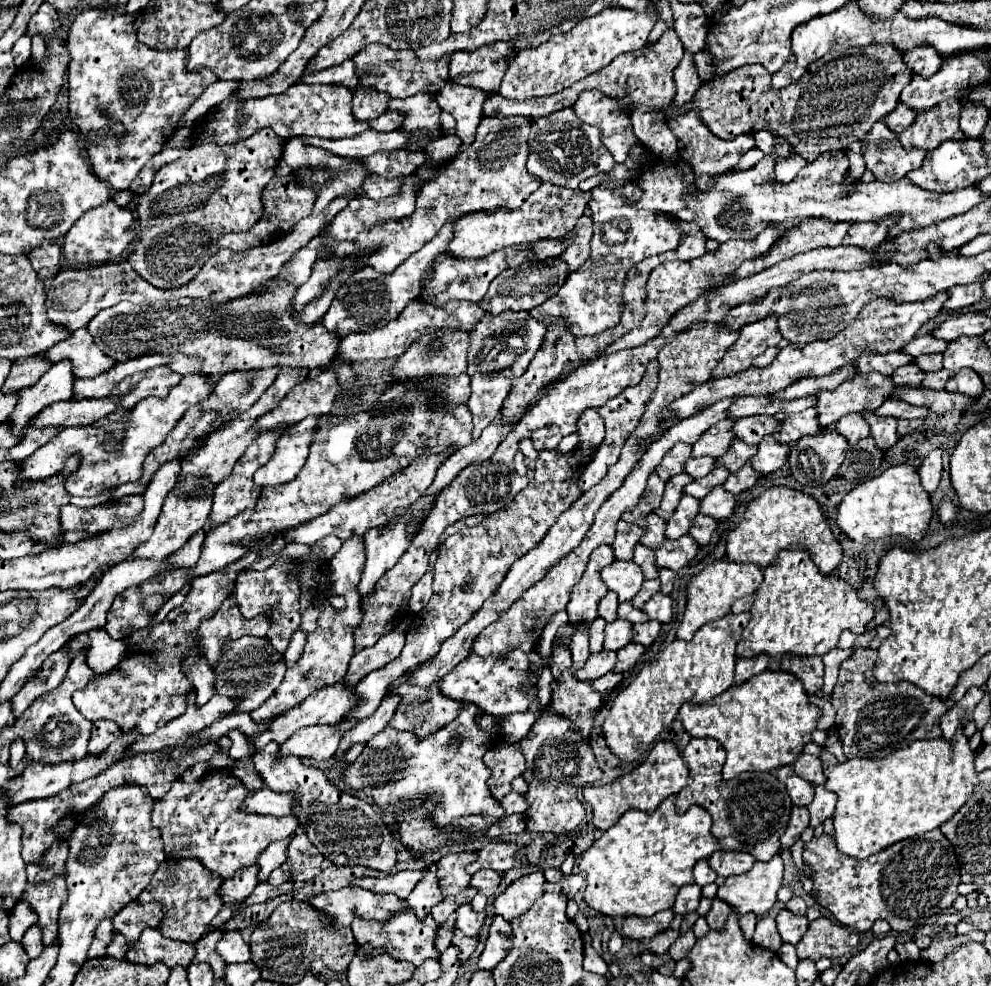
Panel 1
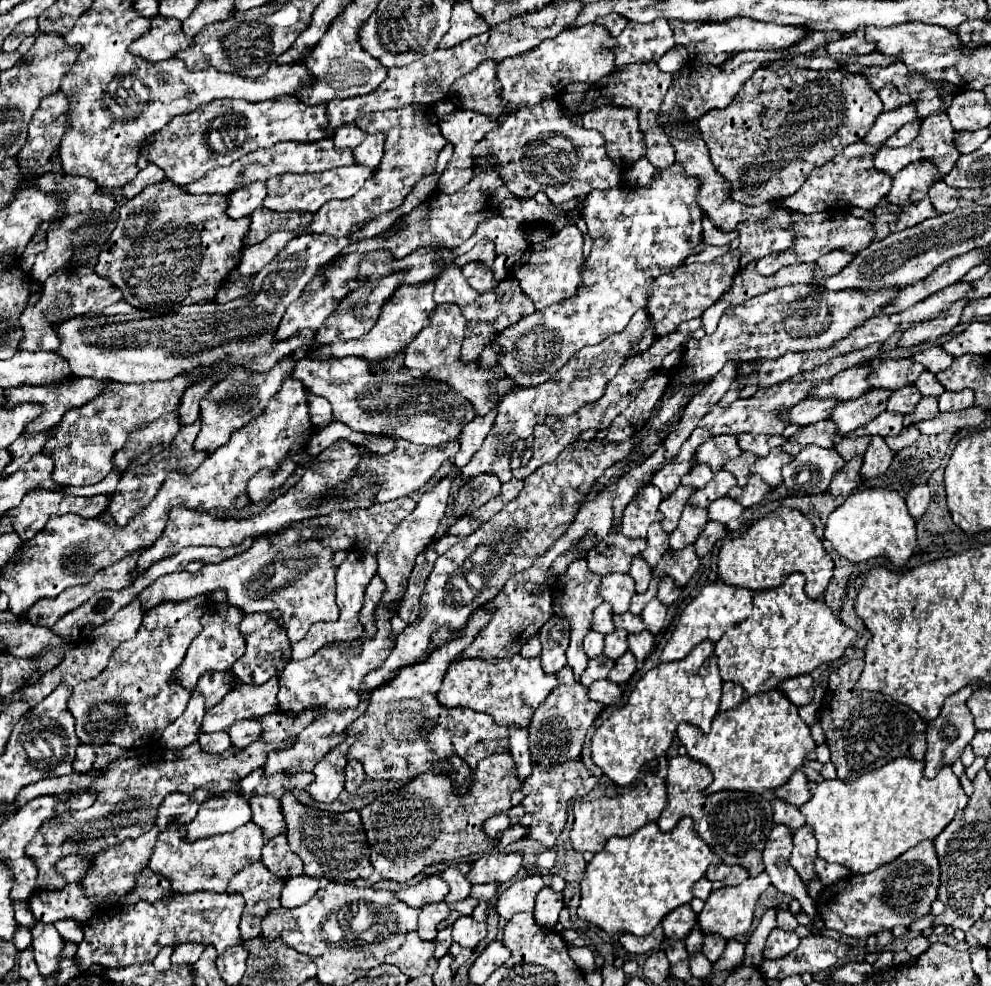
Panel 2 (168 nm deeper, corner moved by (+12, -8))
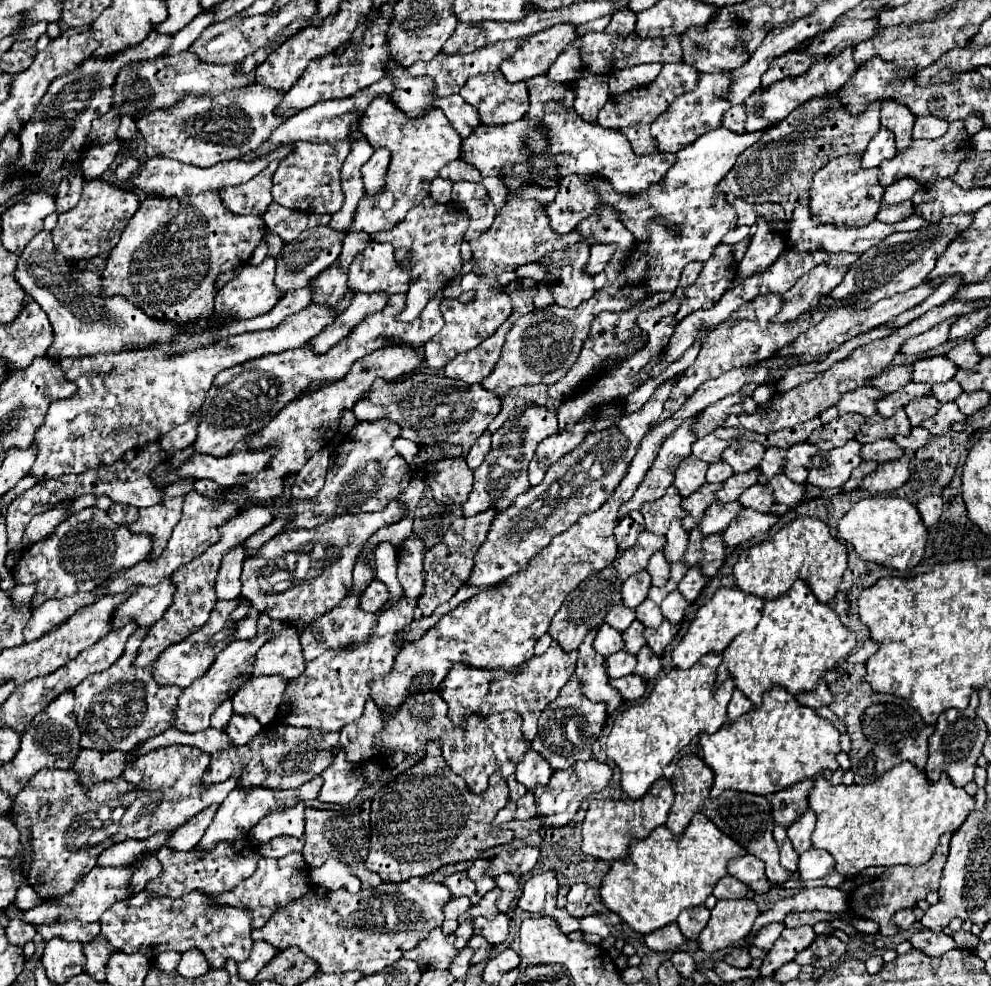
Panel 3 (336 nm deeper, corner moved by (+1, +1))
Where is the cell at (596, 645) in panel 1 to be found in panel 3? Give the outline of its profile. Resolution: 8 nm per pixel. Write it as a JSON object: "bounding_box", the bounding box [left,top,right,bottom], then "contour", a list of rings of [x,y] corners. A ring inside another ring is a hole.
{"bounding_box":[594,625,624,657],"contour":[[[602,625],[600,631],[598,631],[598,635],[596,635],[596,639],[594,639],[594,649],[596,649],[596,653],[600,653],[602,657],[608,657],[608,655],[624,649],[624,639],[622,639],[622,635],[620,635],[616,629],[612,629],[610,625]]]}

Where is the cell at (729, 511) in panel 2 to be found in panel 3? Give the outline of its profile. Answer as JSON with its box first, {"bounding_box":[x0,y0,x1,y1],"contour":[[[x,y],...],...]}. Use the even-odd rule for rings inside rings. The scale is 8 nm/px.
{"bounding_box":[738,483,776,513],"contour":[[[756,483],[752,485],[750,489],[746,489],[740,499],[738,499],[744,507],[750,507],[750,509],[756,509],[756,511],[764,511],[768,513],[772,509],[772,505],[776,503],[776,499],[772,499],[772,489],[770,487],[764,487],[762,483]]]}

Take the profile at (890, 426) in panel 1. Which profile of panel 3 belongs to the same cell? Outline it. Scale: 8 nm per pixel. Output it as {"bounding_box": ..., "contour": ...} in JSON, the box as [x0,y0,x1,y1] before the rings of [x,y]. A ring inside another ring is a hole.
{"bounding_box":[860,455,910,495],"contour":[[[908,455],[896,459],[896,461],[888,461],[888,463],[880,463],[878,469],[870,475],[864,477],[860,489],[870,491],[874,495],[882,495],[882,493],[892,493],[896,489],[900,489],[910,477],[910,469],[908,469]]]}

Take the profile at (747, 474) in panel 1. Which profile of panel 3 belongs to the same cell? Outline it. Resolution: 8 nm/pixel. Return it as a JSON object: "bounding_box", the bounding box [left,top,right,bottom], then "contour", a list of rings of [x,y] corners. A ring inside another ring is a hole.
{"bounding_box":[766,473,806,507],"contour":[[[784,473],[774,475],[766,485],[774,489],[774,497],[776,497],[776,501],[778,501],[780,505],[794,507],[796,503],[800,503],[800,501],[806,499],[806,489],[804,489],[804,485],[792,483]]]}

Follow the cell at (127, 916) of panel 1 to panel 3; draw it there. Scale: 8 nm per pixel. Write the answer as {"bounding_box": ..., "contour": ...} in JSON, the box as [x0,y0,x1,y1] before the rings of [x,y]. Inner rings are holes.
{"bounding_box":[100,891,252,969],"contour":[[[140,891],[126,901],[114,903],[108,911],[104,911],[100,923],[100,935],[104,935],[118,951],[124,951],[128,955],[140,953],[154,959],[156,953],[162,951],[184,953],[188,949],[200,949],[206,955],[210,969],[224,969],[228,959],[240,963],[248,959],[252,951],[252,915],[248,915],[246,909],[220,907],[200,891],[192,891],[180,899],[152,899],[146,891]]]}

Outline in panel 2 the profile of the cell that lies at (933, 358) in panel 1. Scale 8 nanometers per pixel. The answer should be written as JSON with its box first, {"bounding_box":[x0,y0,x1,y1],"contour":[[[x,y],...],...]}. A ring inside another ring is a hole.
{"bounding_box":[915,370,945,396],"contour":[[[929,370],[921,372],[921,378],[917,378],[917,384],[915,384],[915,386],[919,388],[921,394],[933,394],[933,396],[941,396],[941,392],[945,390],[945,388],[937,382],[935,374],[929,372]]]}

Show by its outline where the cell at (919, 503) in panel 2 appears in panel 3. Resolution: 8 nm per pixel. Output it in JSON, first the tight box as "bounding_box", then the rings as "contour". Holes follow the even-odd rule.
{"bounding_box":[918,495,942,527],"contour":[[[938,495],[924,497],[918,503],[918,511],[920,511],[922,519],[924,519],[924,525],[932,527],[936,523],[936,519],[940,519],[940,515],[942,515],[942,497],[938,497]]]}

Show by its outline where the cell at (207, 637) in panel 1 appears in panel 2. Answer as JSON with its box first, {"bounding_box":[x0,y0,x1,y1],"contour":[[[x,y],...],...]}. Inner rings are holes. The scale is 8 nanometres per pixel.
{"bounding_box":[175,606,245,690],"contour":[[[225,606],[221,610],[217,608],[213,614],[201,616],[203,630],[191,642],[191,646],[185,654],[185,660],[175,670],[175,680],[181,682],[187,690],[195,690],[197,682],[201,680],[201,676],[205,672],[227,672],[235,664],[235,660],[245,652],[245,638],[239,632],[241,616],[243,616],[243,612],[239,608],[233,608],[233,606]]]}

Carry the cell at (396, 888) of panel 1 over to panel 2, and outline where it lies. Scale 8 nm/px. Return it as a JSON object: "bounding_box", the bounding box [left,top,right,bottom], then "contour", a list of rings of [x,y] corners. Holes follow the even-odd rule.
{"bounding_box":[393,876,447,906],"contour":[[[427,876],[421,882],[393,892],[401,902],[409,906],[421,906],[427,902],[441,902],[447,894],[447,884],[439,876]]]}

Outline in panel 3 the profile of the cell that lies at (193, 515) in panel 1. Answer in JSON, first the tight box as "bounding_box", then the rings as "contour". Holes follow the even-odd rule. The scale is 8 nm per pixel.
{"bounding_box":[24,591,94,641],"contour":[[[94,591],[84,593],[84,595],[64,597],[64,599],[50,599],[50,601],[42,603],[40,607],[36,607],[32,611],[30,621],[24,627],[24,641],[40,639],[40,635],[46,635],[48,631],[52,631],[52,627],[60,627],[60,623],[64,623],[64,619],[68,619],[68,615],[74,615],[76,609],[80,609],[92,601],[94,601]]]}

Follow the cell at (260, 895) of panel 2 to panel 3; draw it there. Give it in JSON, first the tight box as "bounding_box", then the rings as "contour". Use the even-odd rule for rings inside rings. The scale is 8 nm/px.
{"bounding_box":[216,851,310,929],"contour":[[[292,851],[282,859],[260,859],[256,871],[252,877],[244,879],[240,885],[236,885],[232,891],[226,891],[224,895],[216,897],[218,905],[224,907],[242,907],[252,911],[252,927],[260,929],[270,919],[270,915],[288,903],[304,897],[310,891],[310,867],[304,863],[304,857],[300,851]]]}

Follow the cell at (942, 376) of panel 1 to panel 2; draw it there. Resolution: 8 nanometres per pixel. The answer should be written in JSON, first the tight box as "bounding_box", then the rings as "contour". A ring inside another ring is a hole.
{"bounding_box":[905,396,939,426],"contour":[[[921,396],[917,408],[909,414],[909,418],[905,418],[905,426],[913,424],[913,422],[919,422],[919,420],[925,420],[925,418],[933,418],[935,414],[939,412],[937,408],[937,398],[935,396]]]}

